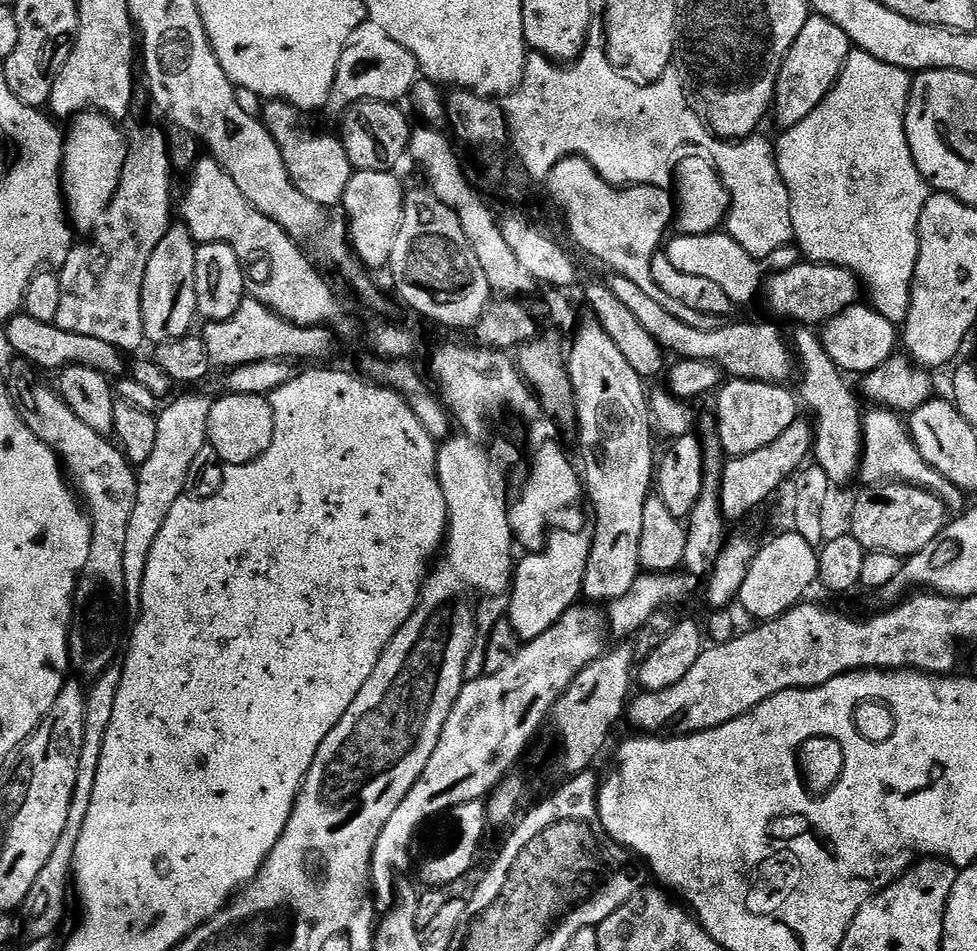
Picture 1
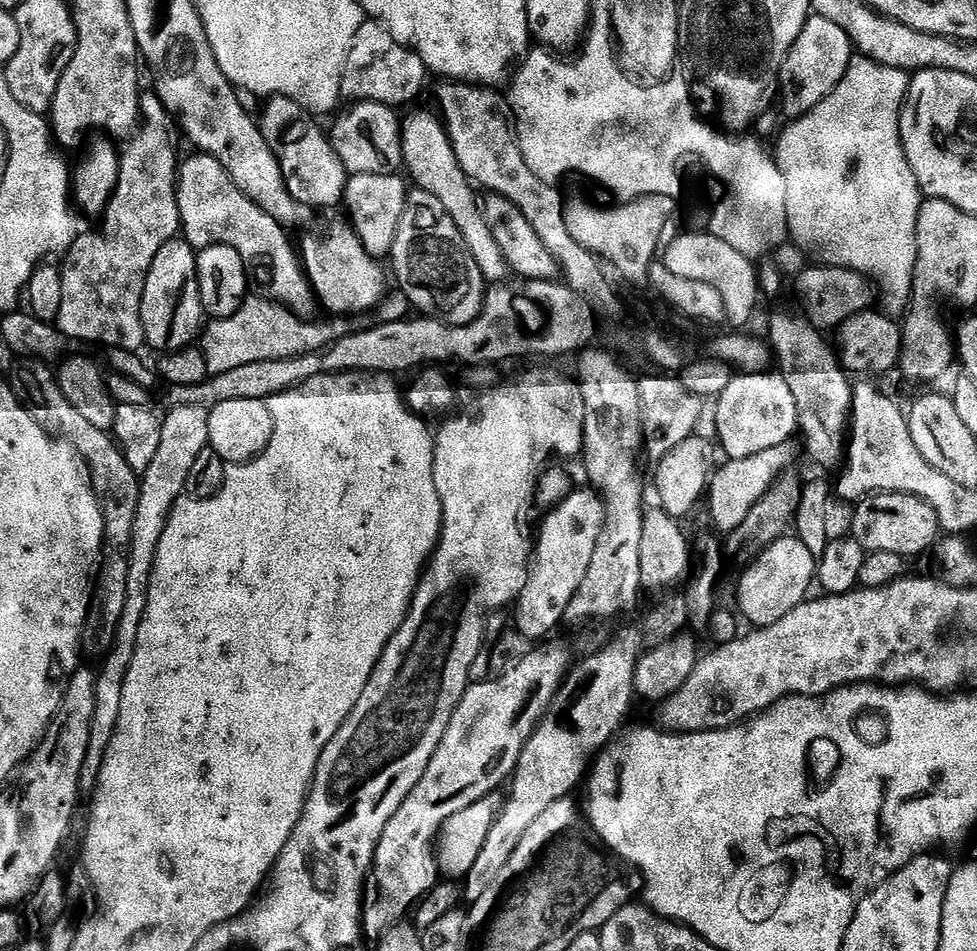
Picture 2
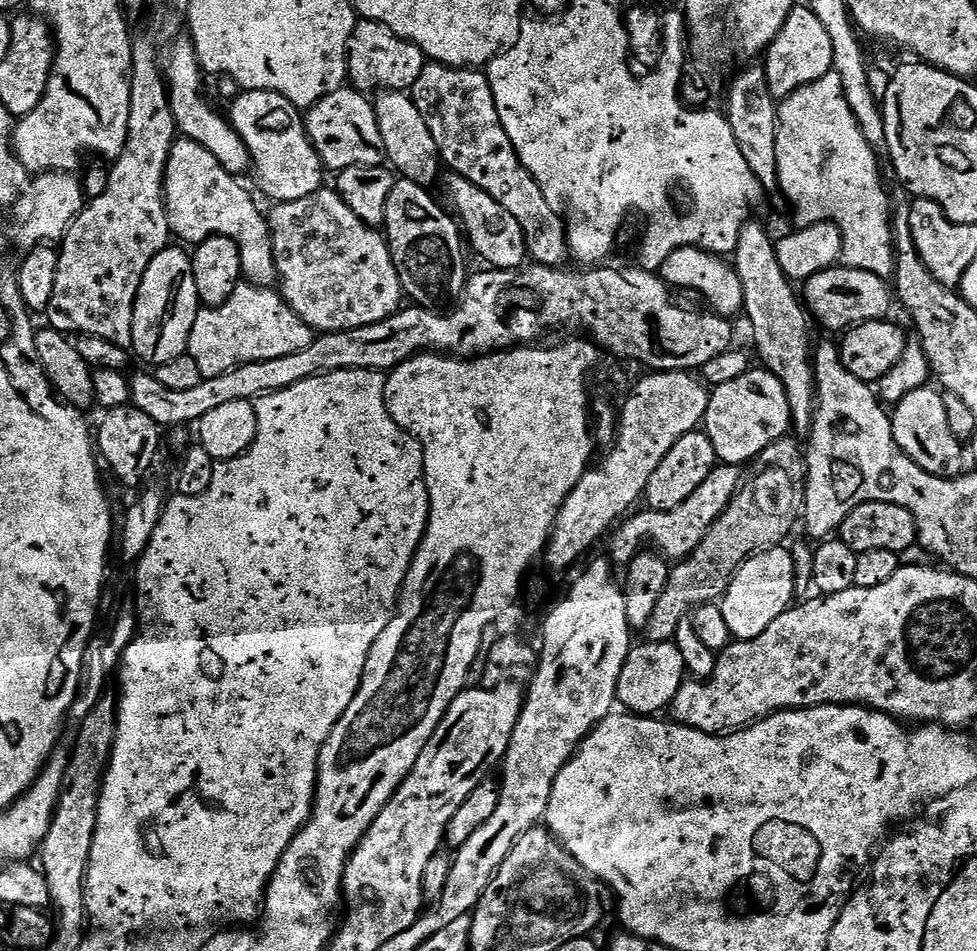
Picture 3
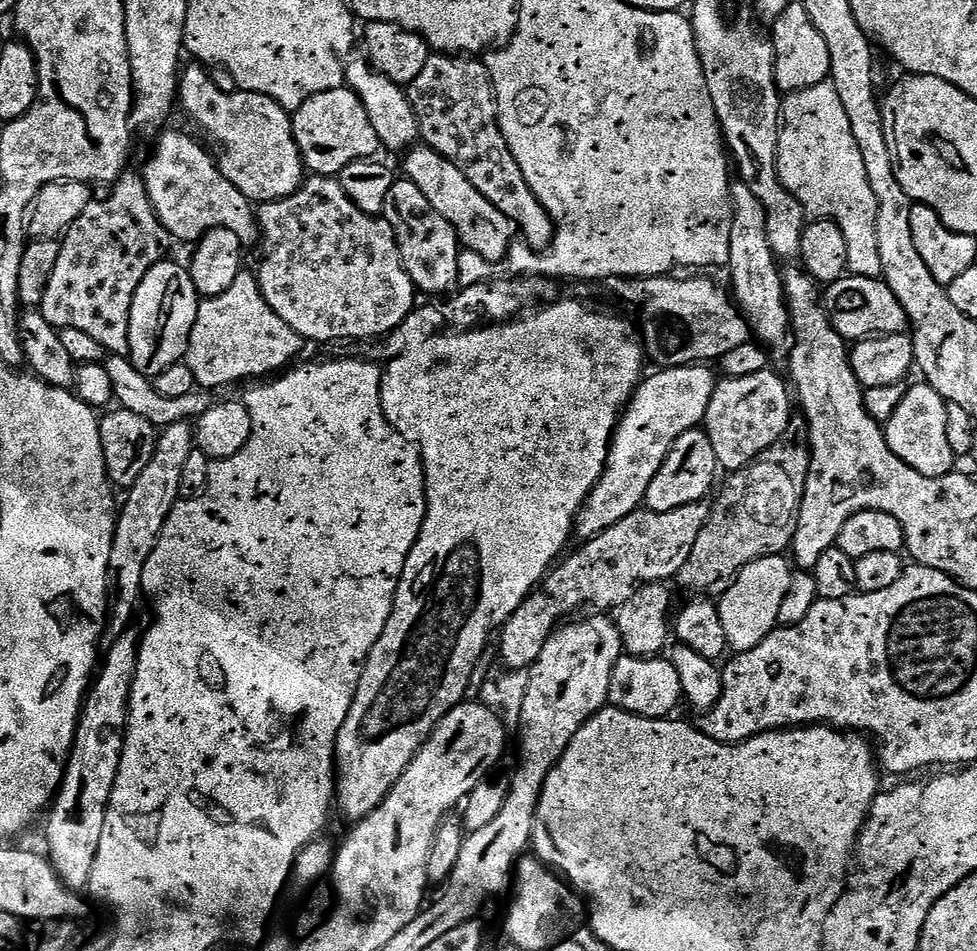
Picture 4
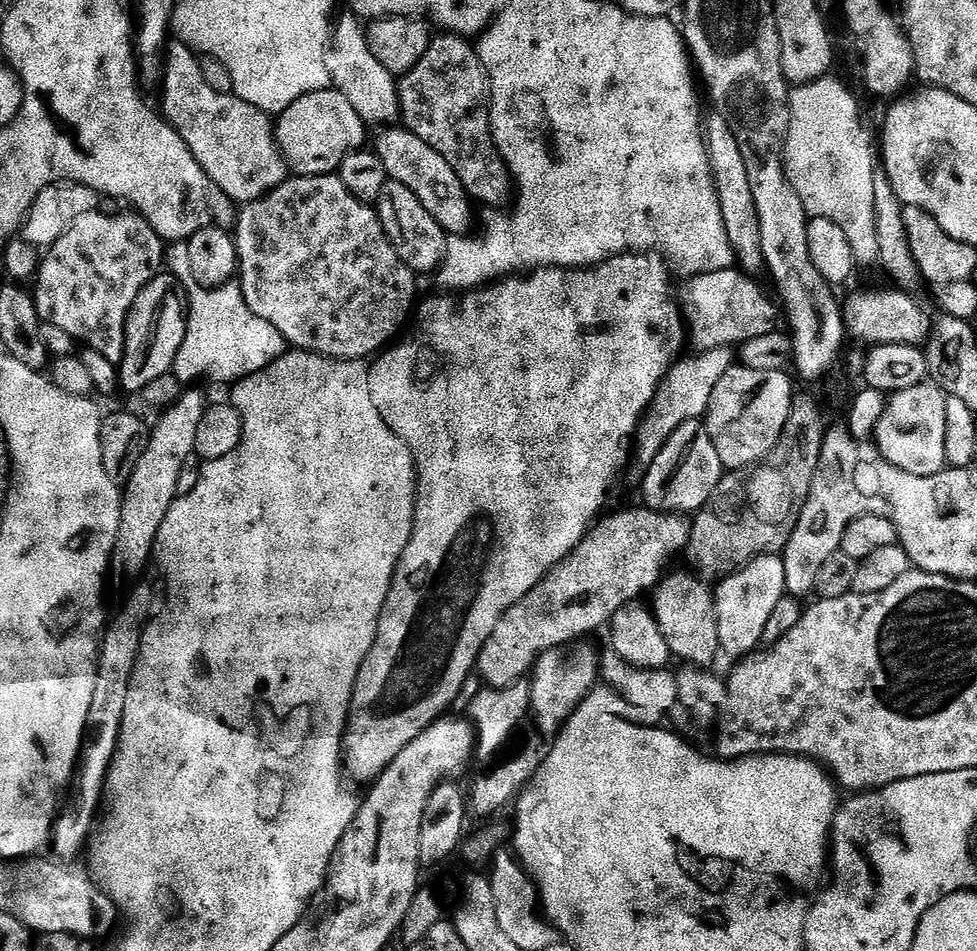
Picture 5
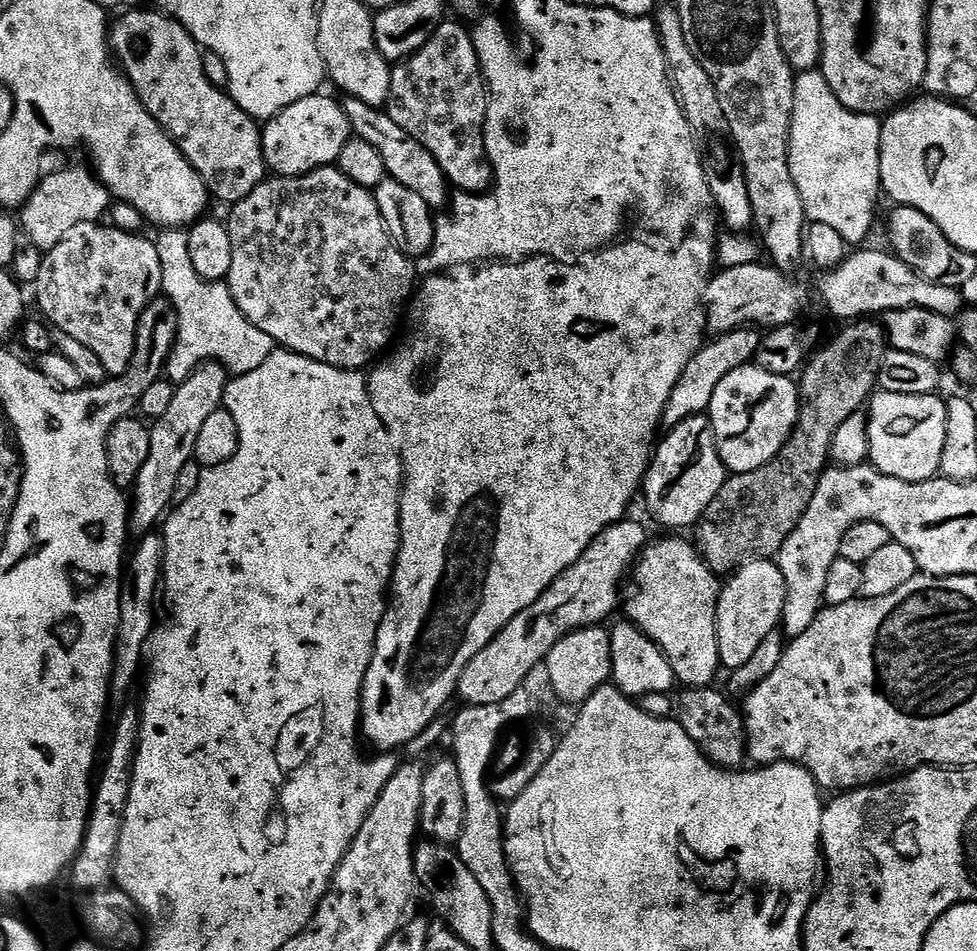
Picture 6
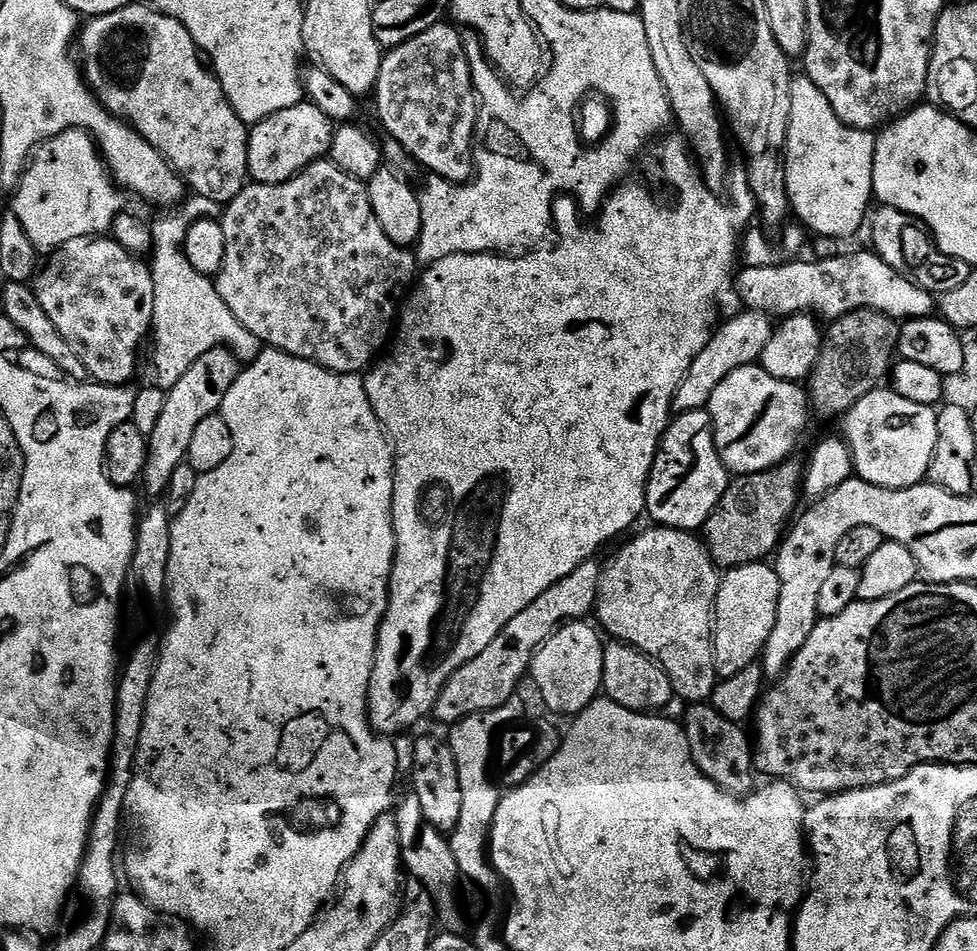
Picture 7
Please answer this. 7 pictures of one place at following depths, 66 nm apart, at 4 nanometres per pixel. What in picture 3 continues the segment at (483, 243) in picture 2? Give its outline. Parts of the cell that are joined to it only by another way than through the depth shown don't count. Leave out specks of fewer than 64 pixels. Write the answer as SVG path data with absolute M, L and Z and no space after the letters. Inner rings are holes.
M381 91L375 97L374 103L378 130L382 130L382 146L387 163L403 179L412 180L416 184L432 186L440 168L442 169L440 152L436 148L434 134L430 134L430 126L426 126L426 118L422 118L422 114L418 114L418 106L414 106L411 95L408 92Z

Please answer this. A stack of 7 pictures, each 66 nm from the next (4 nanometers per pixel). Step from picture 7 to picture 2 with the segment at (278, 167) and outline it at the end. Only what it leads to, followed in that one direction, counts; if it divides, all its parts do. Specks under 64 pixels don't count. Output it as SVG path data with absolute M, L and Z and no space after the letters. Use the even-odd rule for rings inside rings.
M368 98L356 102L349 112L344 112L330 128L330 141L342 166L352 174L396 174L401 171L404 155L400 146L401 123L391 107Z

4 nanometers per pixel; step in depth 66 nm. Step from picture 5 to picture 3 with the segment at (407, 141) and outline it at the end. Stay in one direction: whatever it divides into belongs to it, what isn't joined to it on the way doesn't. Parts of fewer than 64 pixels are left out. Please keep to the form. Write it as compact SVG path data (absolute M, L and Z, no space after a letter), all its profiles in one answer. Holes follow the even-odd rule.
M455 174L449 177L448 196L456 207L455 215L471 251L473 248L488 263L485 265L496 270L525 267L528 247L524 245L524 235L522 226L518 226L518 218L514 218L514 214L506 210L506 206L494 202L494 198L486 194L486 190L474 186L474 182Z

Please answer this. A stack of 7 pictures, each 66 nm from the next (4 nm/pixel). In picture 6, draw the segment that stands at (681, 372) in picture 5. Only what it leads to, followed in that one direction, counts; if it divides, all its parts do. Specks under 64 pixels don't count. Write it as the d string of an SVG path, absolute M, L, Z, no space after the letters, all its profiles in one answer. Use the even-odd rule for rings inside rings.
M740 329L724 336L715 337L714 342L705 343L704 347L689 362L682 378L675 384L674 390L664 411L663 423L670 428L676 427L690 416L705 413L722 378L734 369L751 363L762 339L761 333L755 329Z

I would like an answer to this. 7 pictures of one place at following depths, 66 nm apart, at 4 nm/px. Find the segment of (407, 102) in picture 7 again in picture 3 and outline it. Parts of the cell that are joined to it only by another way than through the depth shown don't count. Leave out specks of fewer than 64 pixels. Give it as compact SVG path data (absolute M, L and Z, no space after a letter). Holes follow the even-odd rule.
M435 62L425 63L422 74L418 74L418 82L410 89L410 95L414 106L418 106L418 114L426 118L426 126L430 126L430 134L434 134L436 148L440 152L441 161L452 167L451 171L457 176L474 182L486 194L494 198L514 218L518 218L518 226L522 226L524 245L528 247L528 256L540 266L560 266L563 260L569 259L568 234L565 221L556 205L546 198L546 194L540 188L540 184L528 173L526 166L518 158L502 122L498 118L498 106L494 102L494 94L490 90L490 82L483 71L475 67L451 68L448 64Z

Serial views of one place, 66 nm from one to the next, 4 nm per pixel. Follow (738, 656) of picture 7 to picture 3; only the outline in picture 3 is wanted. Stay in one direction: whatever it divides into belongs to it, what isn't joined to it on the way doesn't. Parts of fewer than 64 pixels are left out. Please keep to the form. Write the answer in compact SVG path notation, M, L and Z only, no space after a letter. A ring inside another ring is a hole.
M777 546L760 551L751 556L734 574L726 594L718 604L718 607L722 610L722 618L726 618L726 626L730 630L733 641L758 638L758 634L762 634L762 630L766 630L770 626L770 622L774 622L774 618L778 618L783 612L787 612L793 605L797 595L794 555L791 551L787 552L786 549L787 547Z

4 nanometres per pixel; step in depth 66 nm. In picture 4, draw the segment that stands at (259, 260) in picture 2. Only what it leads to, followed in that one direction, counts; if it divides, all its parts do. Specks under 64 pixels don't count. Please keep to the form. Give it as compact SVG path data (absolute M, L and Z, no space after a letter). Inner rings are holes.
M165 131L158 143L160 145L152 161L142 169L142 175L150 202L169 237L173 241L199 242L210 230L225 228L238 234L241 245L255 245L258 240L258 216L253 201L247 200L242 190L220 173L220 165L213 153L211 156L194 137L184 132Z

